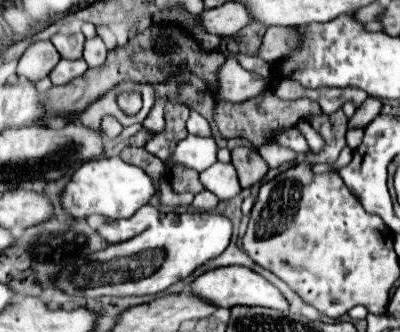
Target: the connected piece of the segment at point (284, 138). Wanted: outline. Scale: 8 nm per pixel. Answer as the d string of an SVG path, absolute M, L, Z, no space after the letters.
M288 128L286 132L278 132L278 136L274 136L276 144L282 144L286 148L292 148L294 152L308 152L308 144L304 140L304 136L298 132L298 128Z

